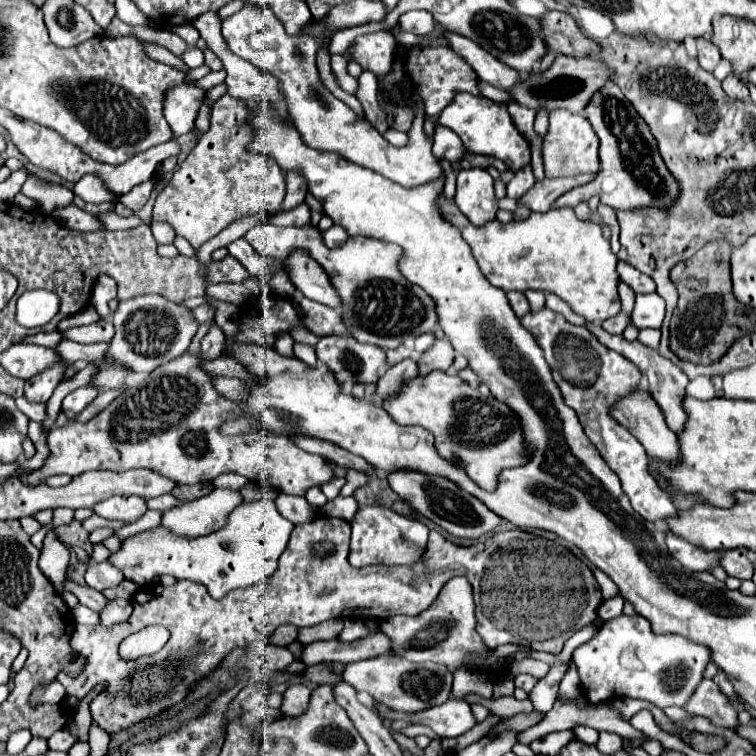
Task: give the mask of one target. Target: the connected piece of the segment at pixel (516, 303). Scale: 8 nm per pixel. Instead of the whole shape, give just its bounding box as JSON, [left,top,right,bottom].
[507,291,529,317]

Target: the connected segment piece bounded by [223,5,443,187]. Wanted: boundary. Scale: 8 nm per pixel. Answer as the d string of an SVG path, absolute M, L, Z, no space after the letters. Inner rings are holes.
M245 5L239 13L223 21L223 37L235 55L251 61L261 71L279 79L281 91L287 101L289 117L307 147L315 151L333 151L405 187L415 187L443 175L439 161L431 153L433 143L423 137L425 107L415 109L415 121L409 129L409 145L401 149L391 147L367 119L355 115L343 101L333 97L331 91L321 85L315 67L315 57L321 49L321 41L315 35L287 37L285 27L275 17L275 13L259 5Z

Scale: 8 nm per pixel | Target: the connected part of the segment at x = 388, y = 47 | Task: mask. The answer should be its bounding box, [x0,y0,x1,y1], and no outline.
[353,31,397,75]

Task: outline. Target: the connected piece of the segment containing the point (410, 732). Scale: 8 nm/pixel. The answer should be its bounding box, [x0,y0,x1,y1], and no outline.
[401,725,441,740]

